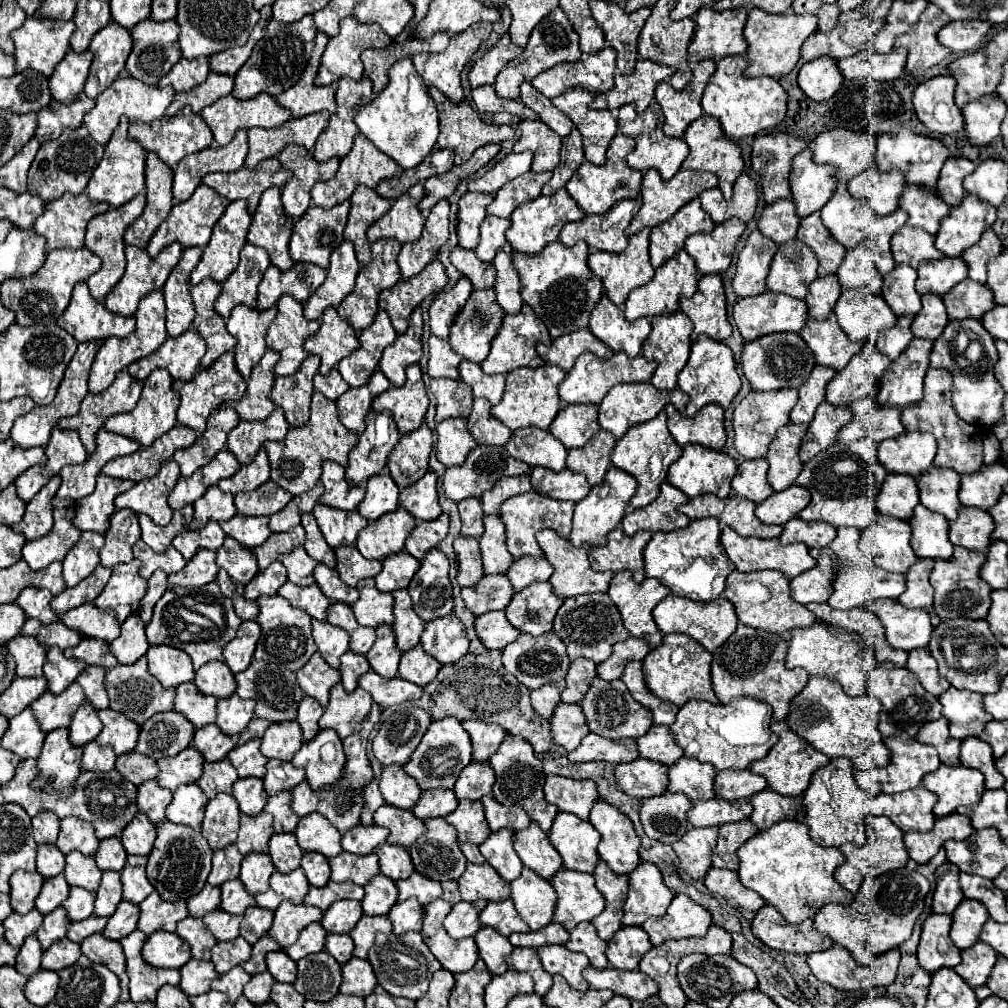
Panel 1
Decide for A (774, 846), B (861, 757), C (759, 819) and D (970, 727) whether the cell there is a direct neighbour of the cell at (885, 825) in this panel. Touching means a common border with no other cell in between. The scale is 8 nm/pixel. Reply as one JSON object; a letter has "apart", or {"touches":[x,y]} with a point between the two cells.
{"A":{"touches":[834,875]},"B":"apart","C":"apart","D":"apart"}

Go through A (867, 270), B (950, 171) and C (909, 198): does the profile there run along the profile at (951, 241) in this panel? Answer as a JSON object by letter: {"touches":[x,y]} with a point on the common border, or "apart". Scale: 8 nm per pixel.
{"A":"apart","B":{"touches":[960,202]},"C":{"touches":[941,221]}}

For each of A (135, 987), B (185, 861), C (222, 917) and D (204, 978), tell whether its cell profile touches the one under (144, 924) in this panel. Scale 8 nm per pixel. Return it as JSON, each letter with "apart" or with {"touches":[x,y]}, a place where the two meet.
{"A":{"touches":[142,931]},"B":{"touches":[168,900]},"C":"apart","D":"apart"}

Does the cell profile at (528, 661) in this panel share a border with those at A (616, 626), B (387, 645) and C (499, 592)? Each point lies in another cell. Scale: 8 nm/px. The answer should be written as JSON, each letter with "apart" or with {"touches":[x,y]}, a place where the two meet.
{"A":{"touches":[563,643]},"B":"apart","C":"apart"}

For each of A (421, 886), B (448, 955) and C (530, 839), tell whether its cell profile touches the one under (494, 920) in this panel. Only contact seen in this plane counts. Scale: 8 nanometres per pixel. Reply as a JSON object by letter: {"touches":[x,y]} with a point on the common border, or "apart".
{"A":"apart","B":"apart","C":"apart"}

